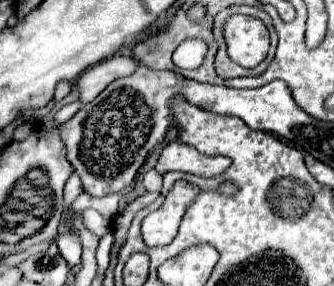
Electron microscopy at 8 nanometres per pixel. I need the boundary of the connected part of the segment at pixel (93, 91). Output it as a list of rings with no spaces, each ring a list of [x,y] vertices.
[[[114,55],[106,61],[100,61],[92,67],[88,67],[78,79],[76,79],[76,87],[80,93],[80,103],[88,103],[94,97],[98,97],[112,81],[120,79],[120,77],[128,77],[134,69],[136,69],[136,61],[132,57],[122,57],[122,55]]]

